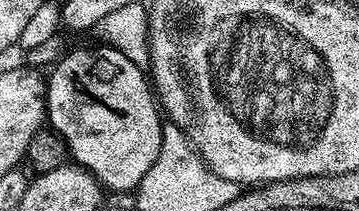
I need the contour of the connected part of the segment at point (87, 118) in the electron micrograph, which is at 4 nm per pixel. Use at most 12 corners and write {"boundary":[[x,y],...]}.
{"boundary":[[68,51],[47,120],[106,189],[138,189],[164,121],[144,69]]}

